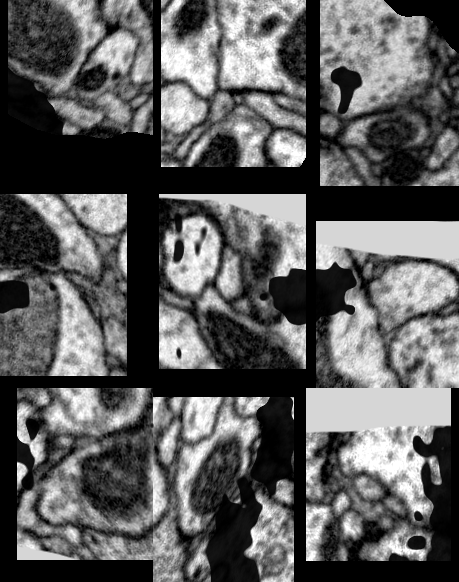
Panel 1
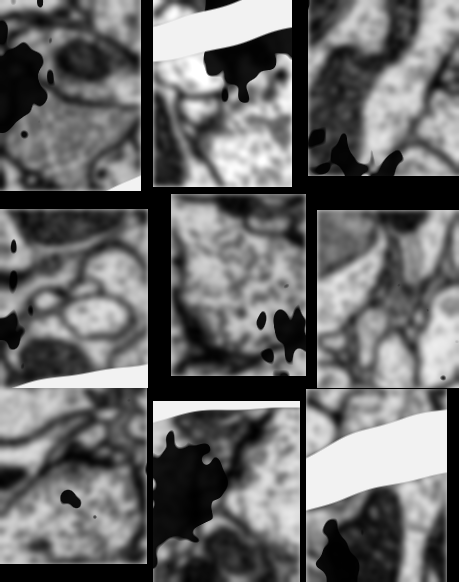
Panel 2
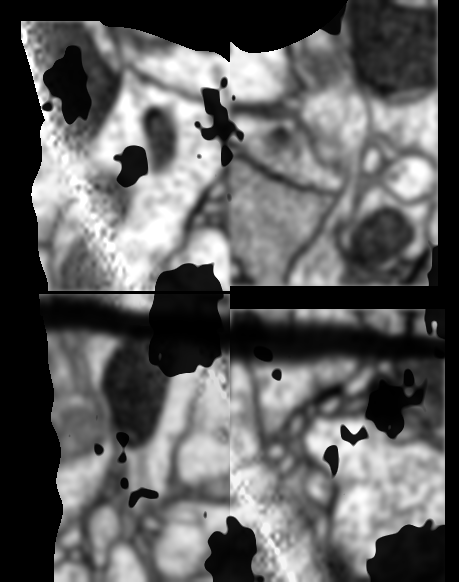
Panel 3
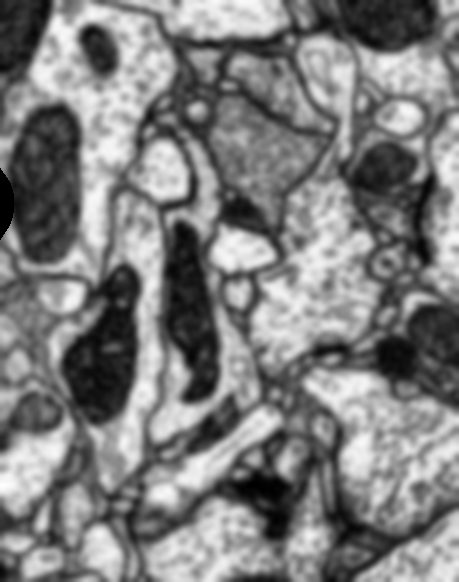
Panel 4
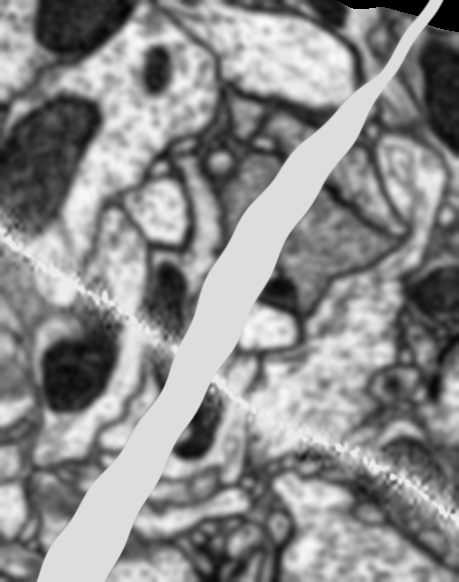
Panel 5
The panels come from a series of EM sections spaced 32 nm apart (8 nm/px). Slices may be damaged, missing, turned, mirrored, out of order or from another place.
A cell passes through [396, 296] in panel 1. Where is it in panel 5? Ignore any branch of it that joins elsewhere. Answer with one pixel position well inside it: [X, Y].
[160, 213]

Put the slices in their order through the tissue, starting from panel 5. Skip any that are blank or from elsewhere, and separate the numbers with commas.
5, 4, 3, 2, 1

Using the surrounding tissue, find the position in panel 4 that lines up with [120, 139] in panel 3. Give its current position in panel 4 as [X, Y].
[56, 60]

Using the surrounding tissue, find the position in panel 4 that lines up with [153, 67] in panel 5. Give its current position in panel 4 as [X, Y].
[93, 48]

